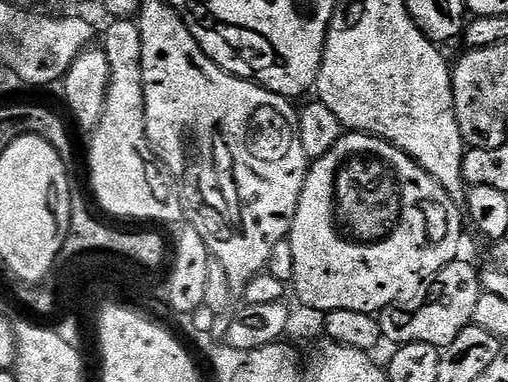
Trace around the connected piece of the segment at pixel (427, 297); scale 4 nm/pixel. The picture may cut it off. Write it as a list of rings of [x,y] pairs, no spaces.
[[[465,258],[453,260],[434,275],[427,288],[430,289],[411,308],[402,308],[401,303],[396,303],[382,309],[382,335],[387,341],[391,340],[391,345],[424,342],[441,350],[456,342],[456,334],[473,325],[473,310],[484,291],[478,268],[474,269]]]

